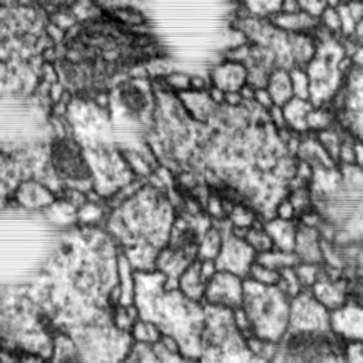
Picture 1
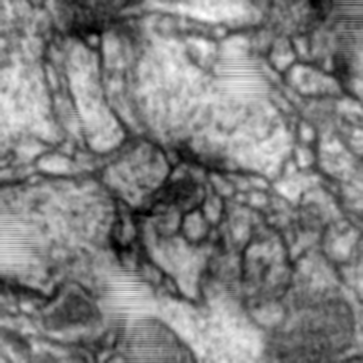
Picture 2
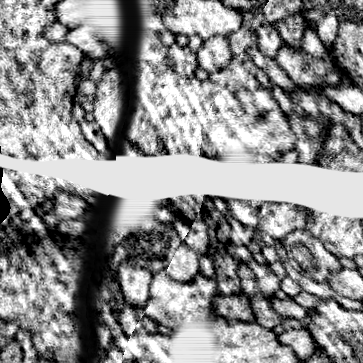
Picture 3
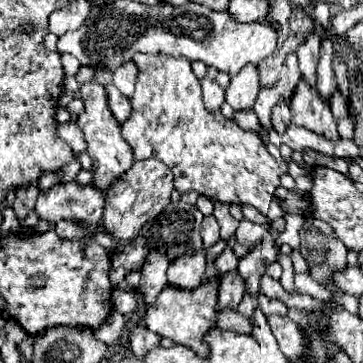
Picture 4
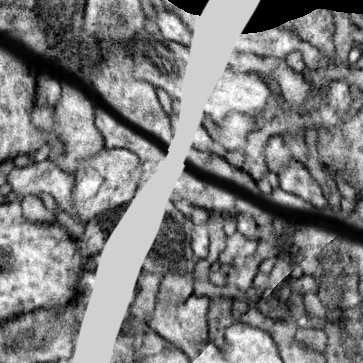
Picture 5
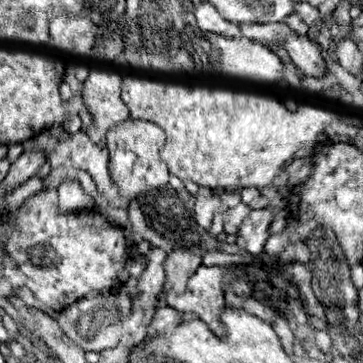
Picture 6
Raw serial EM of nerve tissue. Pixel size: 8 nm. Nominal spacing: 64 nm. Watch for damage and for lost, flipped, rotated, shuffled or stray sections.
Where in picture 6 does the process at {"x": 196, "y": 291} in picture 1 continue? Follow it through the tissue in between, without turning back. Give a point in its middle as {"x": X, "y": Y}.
{"x": 181, "y": 267}

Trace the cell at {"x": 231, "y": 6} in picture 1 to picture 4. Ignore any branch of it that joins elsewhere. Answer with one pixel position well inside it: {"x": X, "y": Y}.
{"x": 248, "y": 11}

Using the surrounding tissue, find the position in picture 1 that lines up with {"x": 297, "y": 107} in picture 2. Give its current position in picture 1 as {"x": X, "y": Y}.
{"x": 296, "y": 142}

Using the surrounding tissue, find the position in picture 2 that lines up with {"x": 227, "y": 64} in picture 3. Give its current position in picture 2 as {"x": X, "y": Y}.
{"x": 254, "y": 59}

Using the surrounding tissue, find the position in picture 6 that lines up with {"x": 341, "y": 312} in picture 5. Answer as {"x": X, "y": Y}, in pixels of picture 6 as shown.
{"x": 340, "y": 312}

